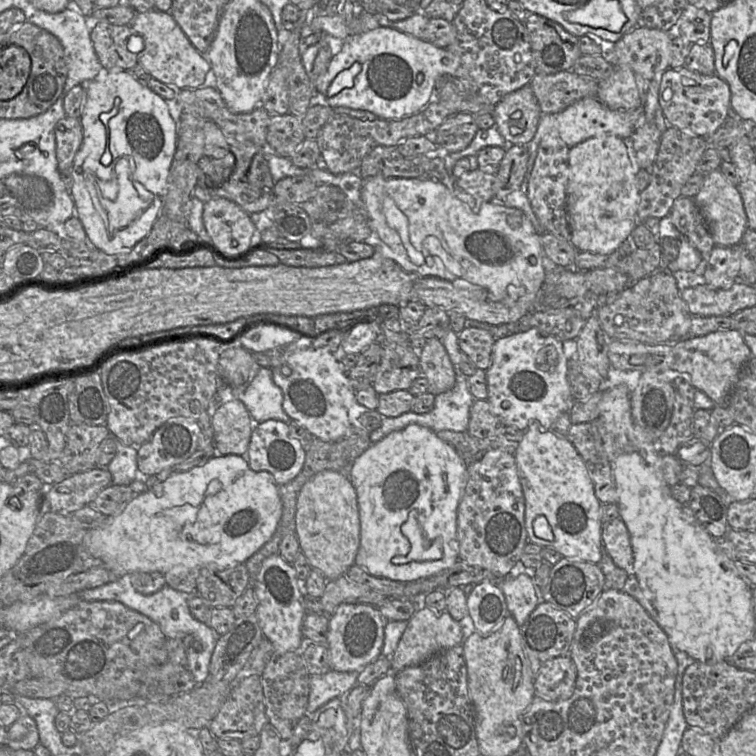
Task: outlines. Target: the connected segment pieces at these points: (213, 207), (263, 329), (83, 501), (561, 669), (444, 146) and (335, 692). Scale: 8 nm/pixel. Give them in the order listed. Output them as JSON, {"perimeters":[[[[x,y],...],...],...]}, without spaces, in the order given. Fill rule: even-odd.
{"perimeters":[[[[223,197],[204,202],[203,224],[212,241],[211,250],[233,261],[250,248],[256,231],[251,215]]],[[[260,321],[239,340],[241,347],[251,353],[268,352],[273,349],[284,349],[301,337],[301,334],[275,323]]],[[[95,466],[85,472],[67,475],[63,481],[45,487],[43,499],[49,502],[51,511],[71,514],[92,503],[100,491],[111,484],[111,473],[106,468]]],[[[570,656],[546,661],[534,680],[535,696],[549,702],[569,699],[576,683],[576,666]]],[[[458,112],[445,119],[431,136],[440,154],[461,151],[471,143],[478,130],[475,116]]],[[[330,669],[321,675],[309,677],[307,714],[313,714],[331,699],[346,695],[356,684],[359,671],[339,672]]]]}

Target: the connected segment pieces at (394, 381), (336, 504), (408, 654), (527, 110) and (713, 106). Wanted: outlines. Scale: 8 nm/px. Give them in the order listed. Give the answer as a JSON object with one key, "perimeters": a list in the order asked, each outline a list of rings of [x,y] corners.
{"perimeters":[[[[382,346],[379,369],[372,383],[378,395],[408,390],[420,376],[419,353],[412,346]]],[[[325,470],[302,486],[296,501],[294,533],[311,568],[319,570],[327,581],[345,575],[355,562],[360,541],[357,496],[349,477]]],[[[425,606],[417,610],[407,621],[398,645],[390,657],[391,672],[396,674],[407,667],[419,665],[435,653],[462,643],[463,630],[459,622],[454,620],[446,610],[437,612]]],[[[527,85],[505,95],[493,108],[494,125],[508,145],[527,144],[537,131],[541,110]]],[[[686,67],[668,68],[662,74],[659,105],[668,126],[700,137],[713,135],[730,117],[731,92],[729,85],[716,73],[704,75]]]]}

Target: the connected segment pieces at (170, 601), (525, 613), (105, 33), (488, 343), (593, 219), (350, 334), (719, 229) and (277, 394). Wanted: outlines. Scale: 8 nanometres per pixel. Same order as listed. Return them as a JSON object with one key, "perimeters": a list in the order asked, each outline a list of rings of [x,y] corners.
{"perimeters":[[[[126,574],[97,588],[83,590],[78,595],[81,602],[120,602],[157,623],[167,639],[183,639],[186,648],[186,668],[192,674],[197,685],[208,679],[209,665],[218,636],[208,625],[193,618],[187,604],[188,594],[176,591],[166,584],[153,594],[143,595],[133,588],[130,574]]],[[[519,560],[508,577],[495,581],[504,594],[509,614],[519,627],[541,601],[540,588],[533,581],[533,571],[526,570]]],[[[98,20],[91,24],[93,47],[104,69],[131,70],[138,64],[139,55],[130,52],[127,47],[133,33],[129,24],[113,25],[106,20]]],[[[468,325],[458,335],[461,352],[468,356],[477,369],[487,370],[491,363],[496,339],[485,328]]],[[[615,135],[589,138],[569,149],[566,214],[571,243],[579,252],[606,255],[638,225],[640,192],[624,140]]],[[[363,321],[350,327],[334,357],[340,363],[346,354],[359,355],[381,334],[379,321]]],[[[720,169],[713,170],[704,178],[704,183],[694,200],[715,245],[725,247],[738,245],[748,228],[747,216],[738,188],[726,179]]],[[[261,367],[247,387],[234,396],[245,405],[255,424],[273,419],[289,426],[293,419],[283,409],[283,393],[274,383],[271,370]]]]}

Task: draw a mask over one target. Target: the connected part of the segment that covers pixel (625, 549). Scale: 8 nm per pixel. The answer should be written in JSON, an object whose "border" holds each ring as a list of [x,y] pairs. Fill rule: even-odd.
{"border":[[[620,517],[602,527],[601,540],[615,565],[625,570],[628,575],[633,574],[630,537]]]}

